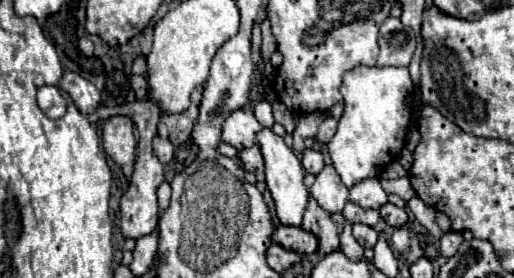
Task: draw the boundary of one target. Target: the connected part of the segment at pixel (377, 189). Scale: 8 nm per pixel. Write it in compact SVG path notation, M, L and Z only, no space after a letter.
M365 179L365 181L351 187L349 201L353 201L359 207L379 209L381 205L387 203L387 193L381 189L379 179Z

